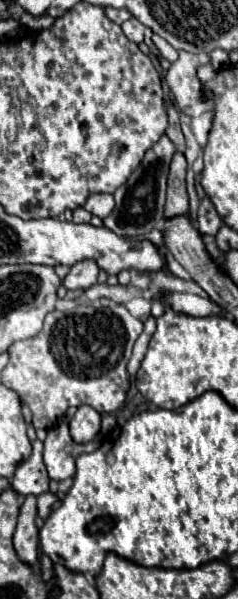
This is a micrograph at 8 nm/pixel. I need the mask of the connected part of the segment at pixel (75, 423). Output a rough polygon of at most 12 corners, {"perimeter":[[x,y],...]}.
{"perimeter":[[81,405],[69,429],[75,443],[95,439],[101,415]]}

